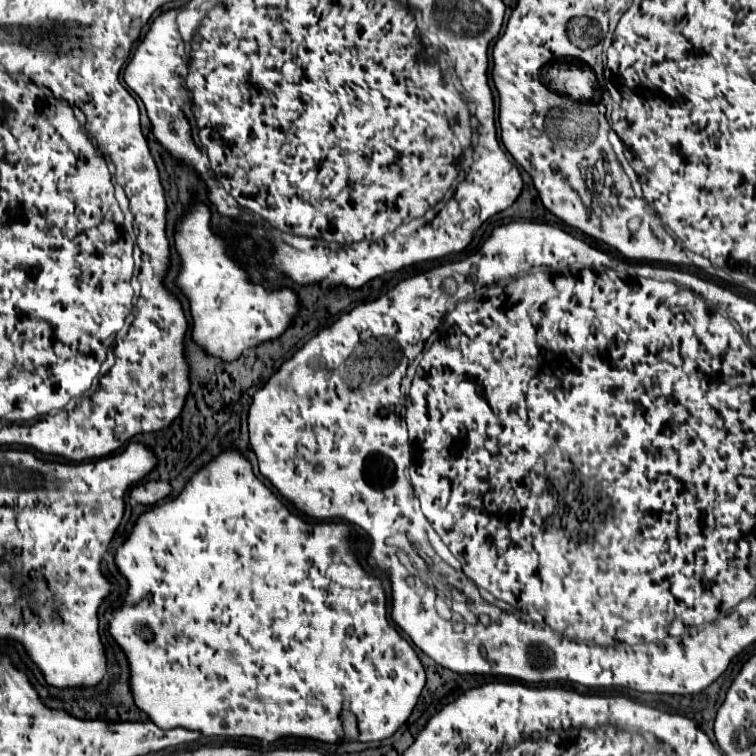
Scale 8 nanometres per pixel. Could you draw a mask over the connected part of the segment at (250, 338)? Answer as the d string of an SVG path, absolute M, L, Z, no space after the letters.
M193 202L177 226L175 248L183 260L177 286L185 292L191 304L191 316L195 322L193 340L201 344L207 354L233 362L239 354L259 342L283 334L291 324L291 314L295 314L299 302L293 290L271 290L263 284L249 284L243 266L225 254L223 240L211 232L209 218L209 208L201 202Z

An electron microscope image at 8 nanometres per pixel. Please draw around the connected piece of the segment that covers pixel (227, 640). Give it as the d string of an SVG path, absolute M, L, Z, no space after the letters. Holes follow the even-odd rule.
M225 448L223 452L213 456L211 462L201 466L189 478L177 498L145 510L115 554L115 566L129 586L123 604L111 612L109 634L129 662L129 692L135 706L145 712L161 730L181 726L187 730L199 730L203 736L247 736L265 742L275 742L279 738L309 738L327 744L341 740L343 728L339 712L347 708L357 716L361 732L359 742L379 742L393 736L407 722L421 696L421 690L425 686L425 670L417 652L387 620L387 596L383 582L361 566L353 538L355 530L349 524L307 522L303 516L287 510L279 496L273 494L253 474L251 462L243 456L241 450ZM143 626L151 636L149 640L141 636Z

